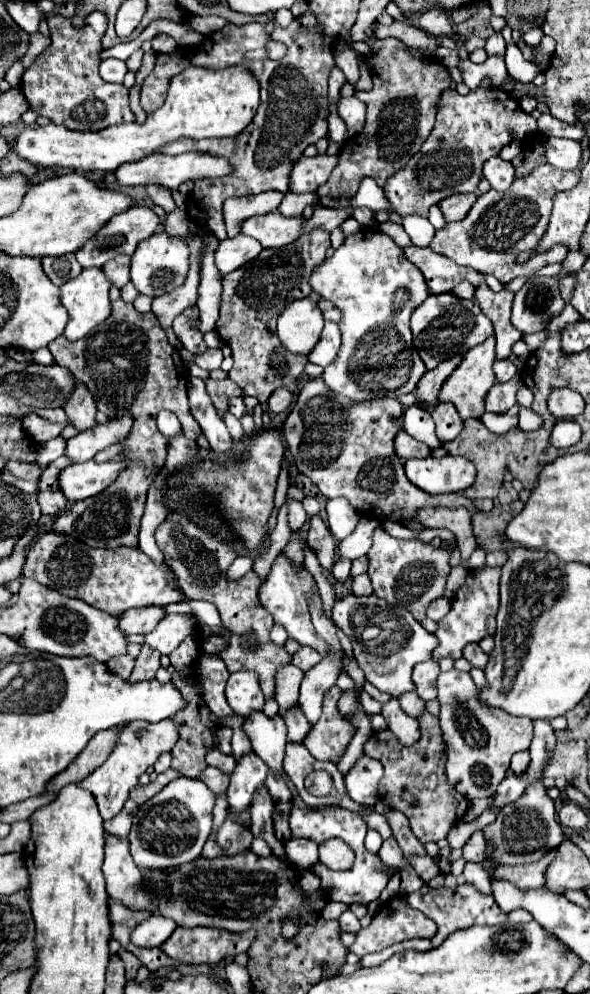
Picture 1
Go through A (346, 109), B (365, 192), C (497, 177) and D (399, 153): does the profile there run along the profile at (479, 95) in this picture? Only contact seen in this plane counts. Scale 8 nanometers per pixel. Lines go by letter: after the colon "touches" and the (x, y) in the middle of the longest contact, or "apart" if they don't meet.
A: apart
B: touches (386, 198)
C: touches (485, 161)
D: touches (424, 140)

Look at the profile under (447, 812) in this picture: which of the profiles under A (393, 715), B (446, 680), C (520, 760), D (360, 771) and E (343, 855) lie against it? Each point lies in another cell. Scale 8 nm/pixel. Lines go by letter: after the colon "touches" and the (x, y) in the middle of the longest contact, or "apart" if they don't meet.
A: touches (403, 743)
B: touches (445, 763)
C: apart
D: touches (382, 774)
E: apart

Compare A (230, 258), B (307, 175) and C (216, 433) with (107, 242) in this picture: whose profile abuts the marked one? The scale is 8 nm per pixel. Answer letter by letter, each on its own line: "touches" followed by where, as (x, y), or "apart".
A: apart
B: apart
C: apart

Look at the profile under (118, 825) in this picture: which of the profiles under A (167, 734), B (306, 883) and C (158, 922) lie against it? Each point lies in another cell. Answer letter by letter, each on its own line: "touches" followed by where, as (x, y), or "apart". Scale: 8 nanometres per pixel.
A: touches (119, 811)
B: apart
C: apart

